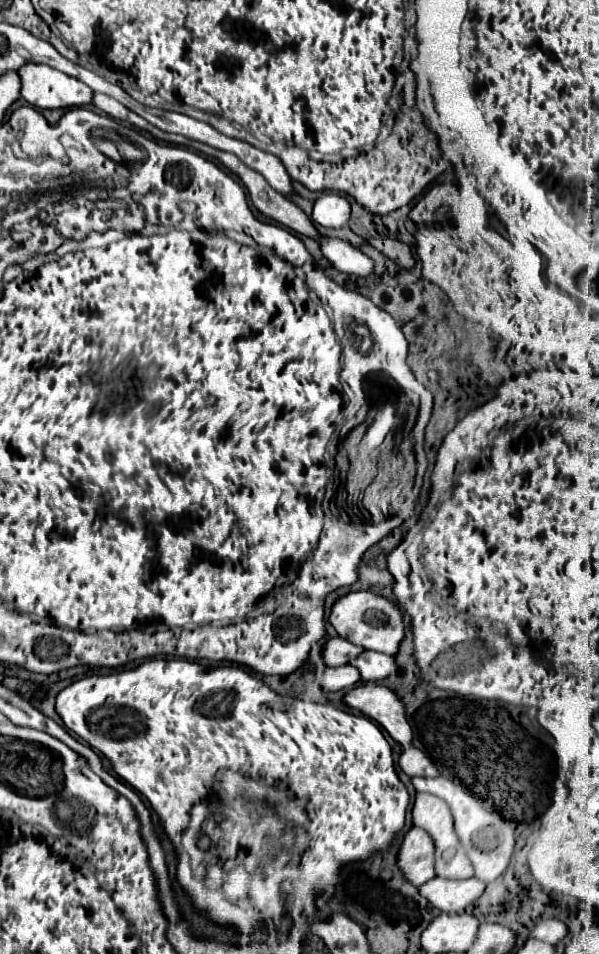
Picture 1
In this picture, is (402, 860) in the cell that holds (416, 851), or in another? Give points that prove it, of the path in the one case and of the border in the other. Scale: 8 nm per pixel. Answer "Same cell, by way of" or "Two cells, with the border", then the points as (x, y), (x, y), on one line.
Same cell, by way of (409, 854)

